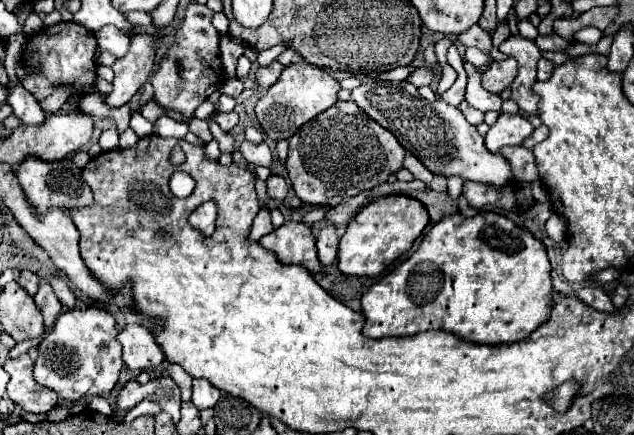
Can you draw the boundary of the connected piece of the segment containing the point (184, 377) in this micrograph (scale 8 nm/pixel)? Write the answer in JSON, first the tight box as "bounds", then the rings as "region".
{"bounds":[162,365,192,401],"region":[[[166,365],[162,369],[162,375],[174,379],[174,383],[182,391],[182,401],[190,401],[190,397],[192,397],[192,379],[188,377],[188,373],[184,373],[184,369],[180,369],[178,365]]]}

